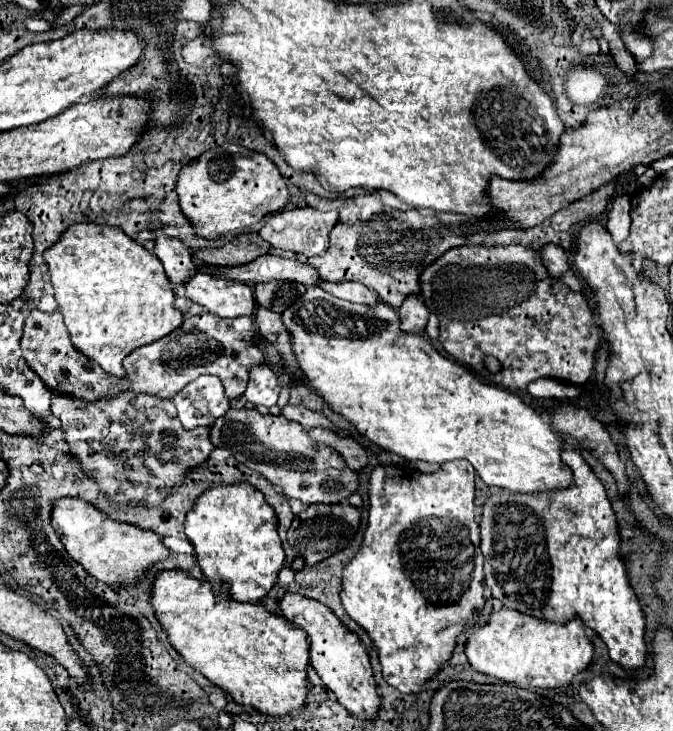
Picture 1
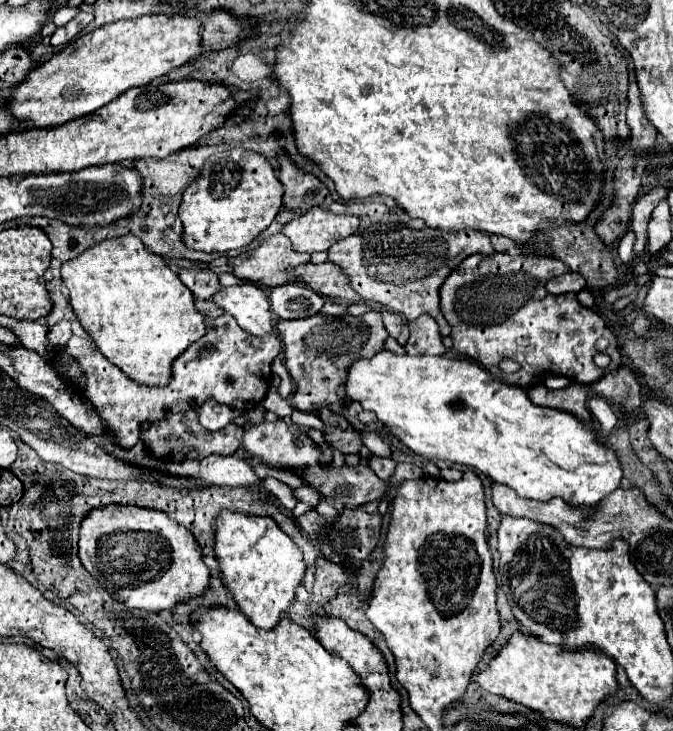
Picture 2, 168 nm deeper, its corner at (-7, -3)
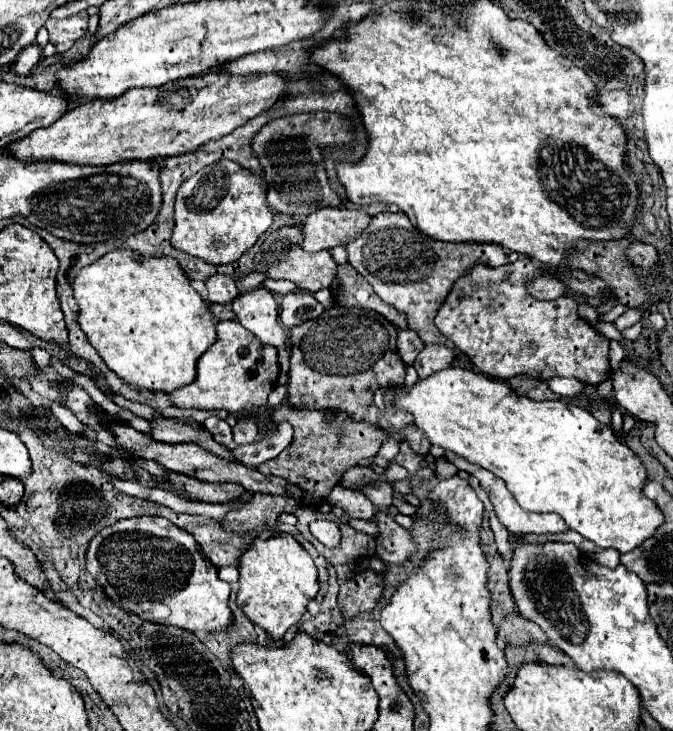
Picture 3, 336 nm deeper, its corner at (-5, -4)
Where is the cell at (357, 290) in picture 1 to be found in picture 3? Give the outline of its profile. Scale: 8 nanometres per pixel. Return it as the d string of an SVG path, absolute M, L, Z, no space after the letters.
M399 330L397 348L399 348L399 354L401 354L403 362L413 366L413 360L419 356L419 352L425 348L425 344L417 336L417 332L413 332L413 330Z

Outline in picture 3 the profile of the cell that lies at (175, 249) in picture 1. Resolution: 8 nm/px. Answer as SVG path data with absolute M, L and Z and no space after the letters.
M215 274L205 284L209 290L209 300L217 302L217 304L231 304L241 294L233 276Z

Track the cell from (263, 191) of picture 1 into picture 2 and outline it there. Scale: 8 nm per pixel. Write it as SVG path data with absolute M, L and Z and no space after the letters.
M227 149L211 155L201 167L199 175L183 193L183 203L179 207L179 219L183 221L183 241L187 247L205 253L225 253L229 249L239 249L249 245L261 231L265 231L283 205L283 183L275 175L269 161L255 151Z

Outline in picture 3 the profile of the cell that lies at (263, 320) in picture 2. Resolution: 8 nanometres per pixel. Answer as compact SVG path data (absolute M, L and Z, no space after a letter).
M267 288L245 292L237 300L233 300L231 308L237 314L237 320L247 330L251 330L263 344L277 348L281 370L289 372L291 344L289 344L287 330L281 326L281 322L277 322L279 306L275 302L273 292Z

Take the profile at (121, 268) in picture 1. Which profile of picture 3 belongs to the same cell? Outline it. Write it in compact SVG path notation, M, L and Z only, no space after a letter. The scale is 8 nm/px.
M113 250L79 272L73 292L79 304L79 324L91 346L111 372L137 390L171 394L191 384L197 378L197 360L217 340L215 320L207 302L193 290L175 258L139 258L133 250Z

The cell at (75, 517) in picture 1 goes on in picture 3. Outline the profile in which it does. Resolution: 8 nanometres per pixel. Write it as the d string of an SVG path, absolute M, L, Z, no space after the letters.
M141 516L119 520L117 524L103 528L89 544L87 570L119 608L137 614L143 620L177 626L189 632L227 632L233 624L233 612L229 608L231 586L219 580L217 568L213 568L213 564L205 560L193 536L189 536L189 532L177 528L165 518Z

